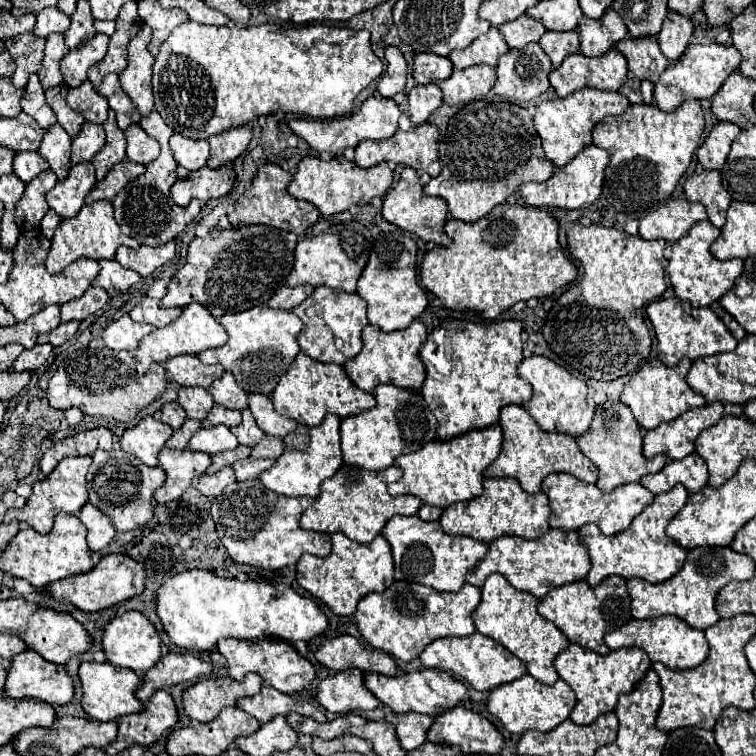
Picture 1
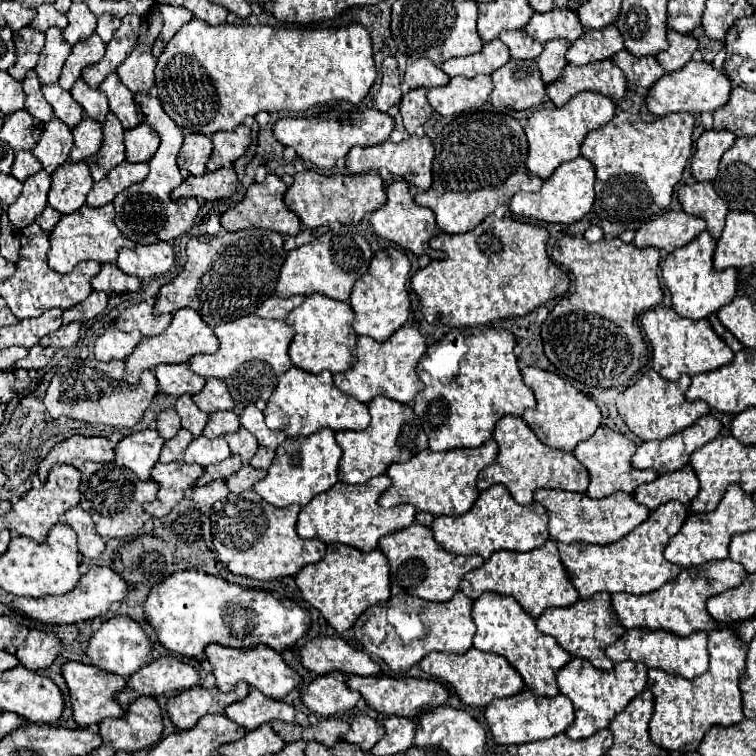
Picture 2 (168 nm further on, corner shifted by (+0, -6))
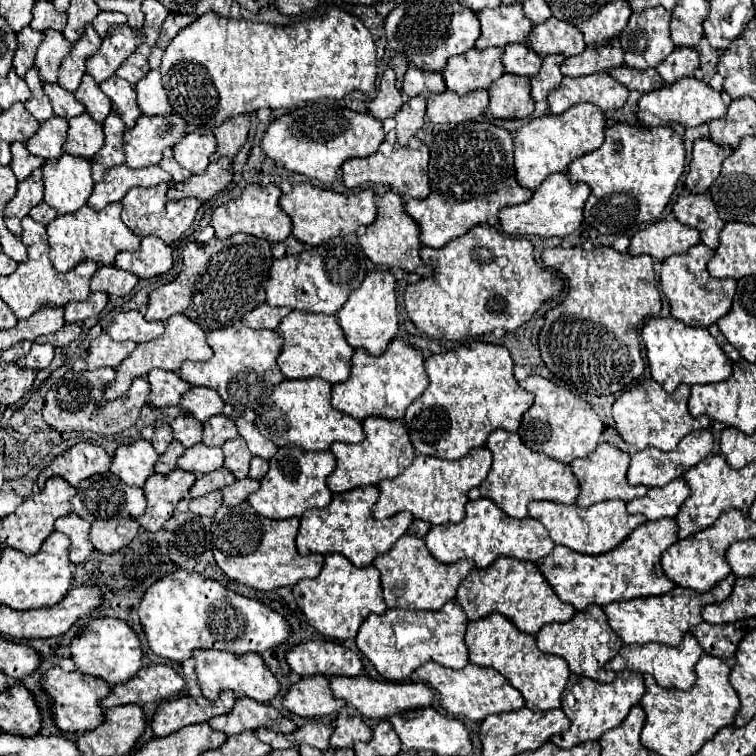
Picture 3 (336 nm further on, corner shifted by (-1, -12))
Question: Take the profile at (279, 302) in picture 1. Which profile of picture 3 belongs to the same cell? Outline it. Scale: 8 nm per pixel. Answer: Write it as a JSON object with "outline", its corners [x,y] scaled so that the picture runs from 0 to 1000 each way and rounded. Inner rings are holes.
{"outline":[[[344,402],[341,407],[336,407],[333,413],[328,413],[320,421],[320,429],[328,434],[354,434],[362,437],[373,423],[373,413],[370,407],[360,407],[354,402]]]}

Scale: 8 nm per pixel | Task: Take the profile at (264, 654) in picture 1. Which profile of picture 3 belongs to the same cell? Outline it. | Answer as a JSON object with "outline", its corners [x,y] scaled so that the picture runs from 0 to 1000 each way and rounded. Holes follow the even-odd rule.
{"outline":[[[257,860],[254,870],[259,873],[259,894],[267,913],[267,921],[275,926],[286,926],[288,915],[307,913],[312,918],[328,921],[339,929],[354,929],[368,918],[370,902],[357,889],[357,884],[347,876],[344,865],[325,865],[325,868],[310,868],[304,862],[291,860]]]}

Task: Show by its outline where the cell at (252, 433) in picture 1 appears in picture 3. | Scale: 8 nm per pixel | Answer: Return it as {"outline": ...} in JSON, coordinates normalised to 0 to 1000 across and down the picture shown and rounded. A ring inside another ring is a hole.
{"outline":[[[310,579],[294,587],[296,598],[296,619],[302,619],[315,635],[328,630],[331,619],[331,595],[325,593],[325,585],[320,579]]]}

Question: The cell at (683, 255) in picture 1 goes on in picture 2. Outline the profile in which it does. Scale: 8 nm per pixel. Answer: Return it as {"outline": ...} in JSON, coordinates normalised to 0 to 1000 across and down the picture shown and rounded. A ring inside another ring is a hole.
{"outline":[[[933,304],[927,307],[917,320],[911,320],[903,328],[890,331],[874,349],[874,365],[890,392],[890,407],[898,418],[927,423],[938,415],[948,413],[954,405],[964,402],[975,389],[975,357],[946,357],[943,354],[943,333],[946,333],[946,317]]]}

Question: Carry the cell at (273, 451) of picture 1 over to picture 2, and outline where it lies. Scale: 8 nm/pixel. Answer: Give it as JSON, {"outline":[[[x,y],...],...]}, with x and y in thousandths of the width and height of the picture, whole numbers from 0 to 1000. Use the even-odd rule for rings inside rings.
{"outline":[[[343,590],[343,595],[340,595],[340,601],[332,606],[332,616],[335,619],[353,619],[358,611],[361,611],[361,606],[364,606],[364,595],[356,595],[356,593],[351,593],[351,590]]]}

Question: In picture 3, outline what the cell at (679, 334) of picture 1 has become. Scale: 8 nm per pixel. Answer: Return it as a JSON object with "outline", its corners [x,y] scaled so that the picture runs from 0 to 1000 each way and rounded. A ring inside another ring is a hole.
{"outline":[[[860,421],[849,431],[849,452],[862,500],[881,516],[892,519],[899,508],[944,508],[968,495],[968,479],[931,434],[915,434],[894,421]]]}

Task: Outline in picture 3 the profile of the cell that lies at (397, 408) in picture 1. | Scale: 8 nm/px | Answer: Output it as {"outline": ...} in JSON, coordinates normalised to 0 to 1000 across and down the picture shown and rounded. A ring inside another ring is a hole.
{"outline":[[[487,550],[484,556],[479,556],[479,566],[481,566],[484,577],[476,587],[442,585],[437,590],[437,598],[444,606],[444,619],[431,632],[431,640],[442,653],[460,651],[460,648],[476,646],[476,643],[500,640],[508,632],[524,632],[550,603],[542,582],[537,577],[534,561],[529,561],[524,556],[505,556],[503,550]]]}

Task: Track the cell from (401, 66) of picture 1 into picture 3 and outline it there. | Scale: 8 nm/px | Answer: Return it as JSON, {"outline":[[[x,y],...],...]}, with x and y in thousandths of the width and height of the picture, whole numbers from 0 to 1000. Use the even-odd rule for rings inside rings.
{"outline":[[[511,93],[503,106],[503,116],[497,127],[487,132],[484,140],[495,156],[511,159],[511,156],[519,156],[532,143],[532,138],[534,138],[534,130],[532,130],[532,122],[524,116],[521,93]]]}

